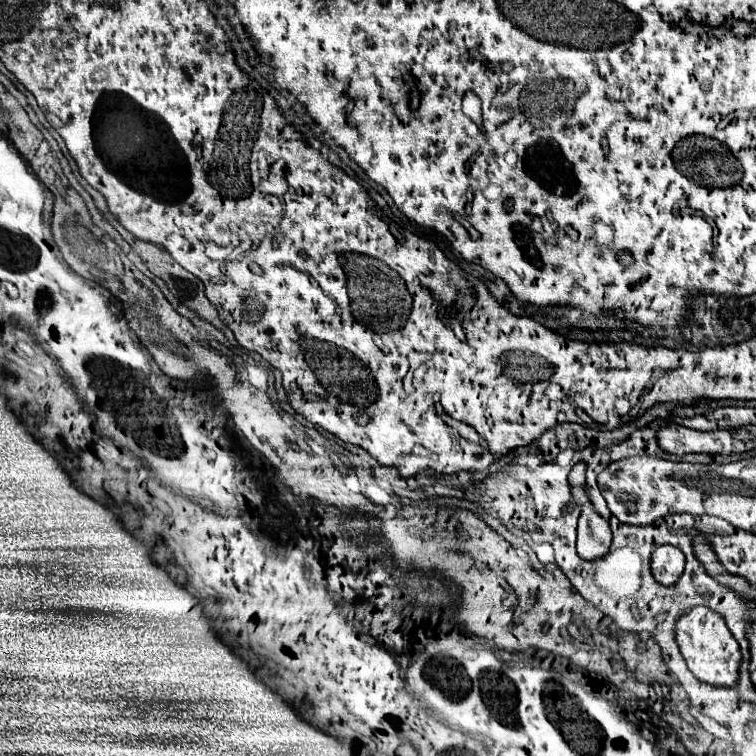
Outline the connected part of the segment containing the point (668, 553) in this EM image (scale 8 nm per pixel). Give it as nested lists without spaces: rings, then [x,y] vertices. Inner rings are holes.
[[[662,545],[652,555],[652,575],[662,585],[674,585],[682,575],[686,559],[680,549]]]

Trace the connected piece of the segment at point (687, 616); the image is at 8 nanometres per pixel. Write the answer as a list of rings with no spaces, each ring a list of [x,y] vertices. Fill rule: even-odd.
[[[697,606],[684,613],[675,627],[676,641],[688,669],[696,679],[714,687],[736,687],[740,679],[742,654],[736,639],[730,635],[723,617],[708,607]]]

